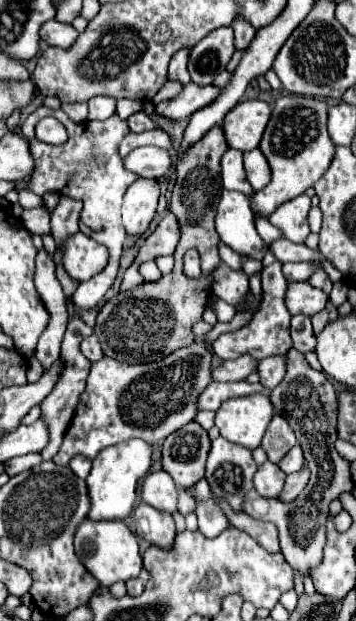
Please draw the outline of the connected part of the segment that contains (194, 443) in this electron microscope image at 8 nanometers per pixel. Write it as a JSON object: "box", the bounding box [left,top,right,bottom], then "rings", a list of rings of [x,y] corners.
{"box":[161,421,211,489],"rings":[[[191,421],[185,429],[177,429],[177,433],[165,439],[161,463],[179,487],[191,489],[205,477],[205,461],[209,451],[211,439],[207,431],[197,421]]]}

